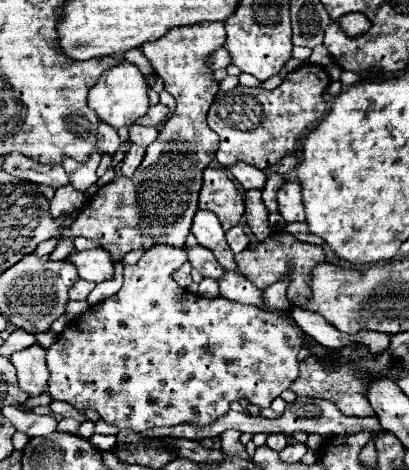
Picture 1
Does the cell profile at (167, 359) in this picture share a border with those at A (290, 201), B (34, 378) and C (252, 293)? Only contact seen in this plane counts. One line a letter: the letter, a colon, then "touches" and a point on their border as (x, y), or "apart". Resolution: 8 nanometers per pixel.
A: apart
B: touches (47, 369)
C: touches (246, 304)

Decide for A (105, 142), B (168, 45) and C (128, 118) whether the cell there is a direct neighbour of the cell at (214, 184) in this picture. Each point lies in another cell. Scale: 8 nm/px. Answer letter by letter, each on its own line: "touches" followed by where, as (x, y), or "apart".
A: apart
B: touches (200, 187)
C: apart

